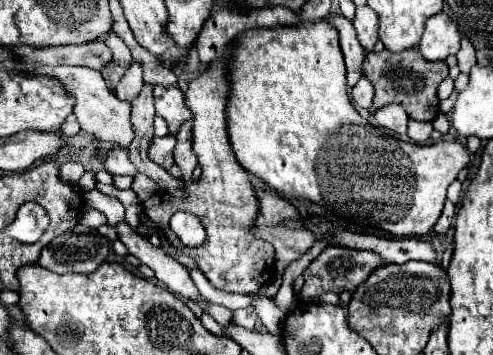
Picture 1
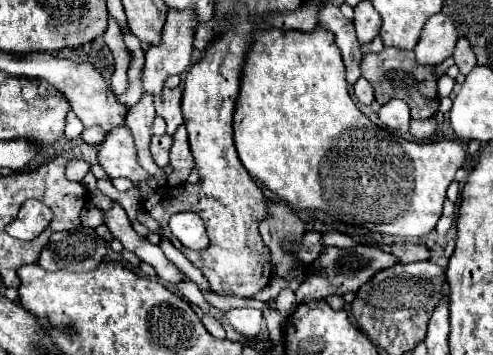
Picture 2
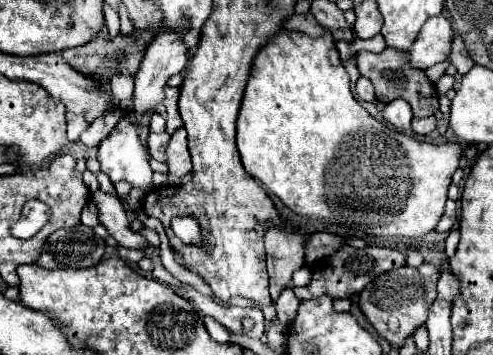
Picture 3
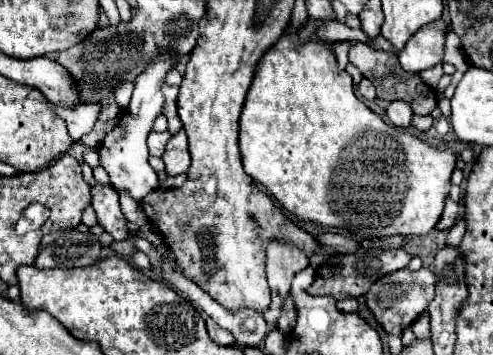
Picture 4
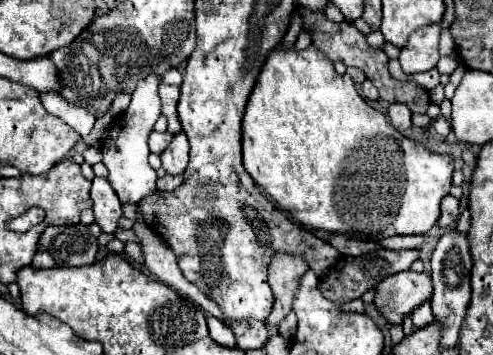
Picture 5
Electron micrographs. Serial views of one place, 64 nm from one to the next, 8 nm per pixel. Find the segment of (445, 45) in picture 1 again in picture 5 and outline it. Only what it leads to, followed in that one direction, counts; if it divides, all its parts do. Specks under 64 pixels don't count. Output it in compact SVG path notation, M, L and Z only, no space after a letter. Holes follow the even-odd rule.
M430 24L416 30L410 36L408 46L402 48L402 70L406 74L432 70L440 60L438 42L440 42L440 24Z

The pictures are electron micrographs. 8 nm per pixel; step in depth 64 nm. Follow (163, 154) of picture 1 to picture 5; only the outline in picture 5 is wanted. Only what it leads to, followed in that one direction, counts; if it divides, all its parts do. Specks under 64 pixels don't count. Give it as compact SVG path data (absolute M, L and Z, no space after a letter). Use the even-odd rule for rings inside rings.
M152 132L150 138L148 138L150 152L154 152L154 154L162 154L162 150L170 144L170 140L172 140L172 134L170 134L170 132L164 132L164 134L160 134L160 132Z

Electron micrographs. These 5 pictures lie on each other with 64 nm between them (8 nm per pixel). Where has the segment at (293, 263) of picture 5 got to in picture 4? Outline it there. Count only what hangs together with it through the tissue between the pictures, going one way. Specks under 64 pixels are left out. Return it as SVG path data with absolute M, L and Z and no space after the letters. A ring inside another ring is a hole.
M272 240L266 248L266 272L268 272L268 284L272 290L272 304L264 312L264 320L268 324L276 322L282 314L282 302L290 294L290 284L296 272L304 270L308 266L308 256L294 246L280 244L278 240Z

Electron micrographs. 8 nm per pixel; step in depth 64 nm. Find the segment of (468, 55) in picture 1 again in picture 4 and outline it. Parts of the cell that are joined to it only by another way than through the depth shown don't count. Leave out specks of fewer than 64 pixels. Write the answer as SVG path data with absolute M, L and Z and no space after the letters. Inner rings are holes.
M450 30L448 36L446 36L446 52L444 52L444 62L450 62L456 70L460 72L466 72L470 68L470 62L468 62L464 52L462 52L462 46L460 46L460 38Z

